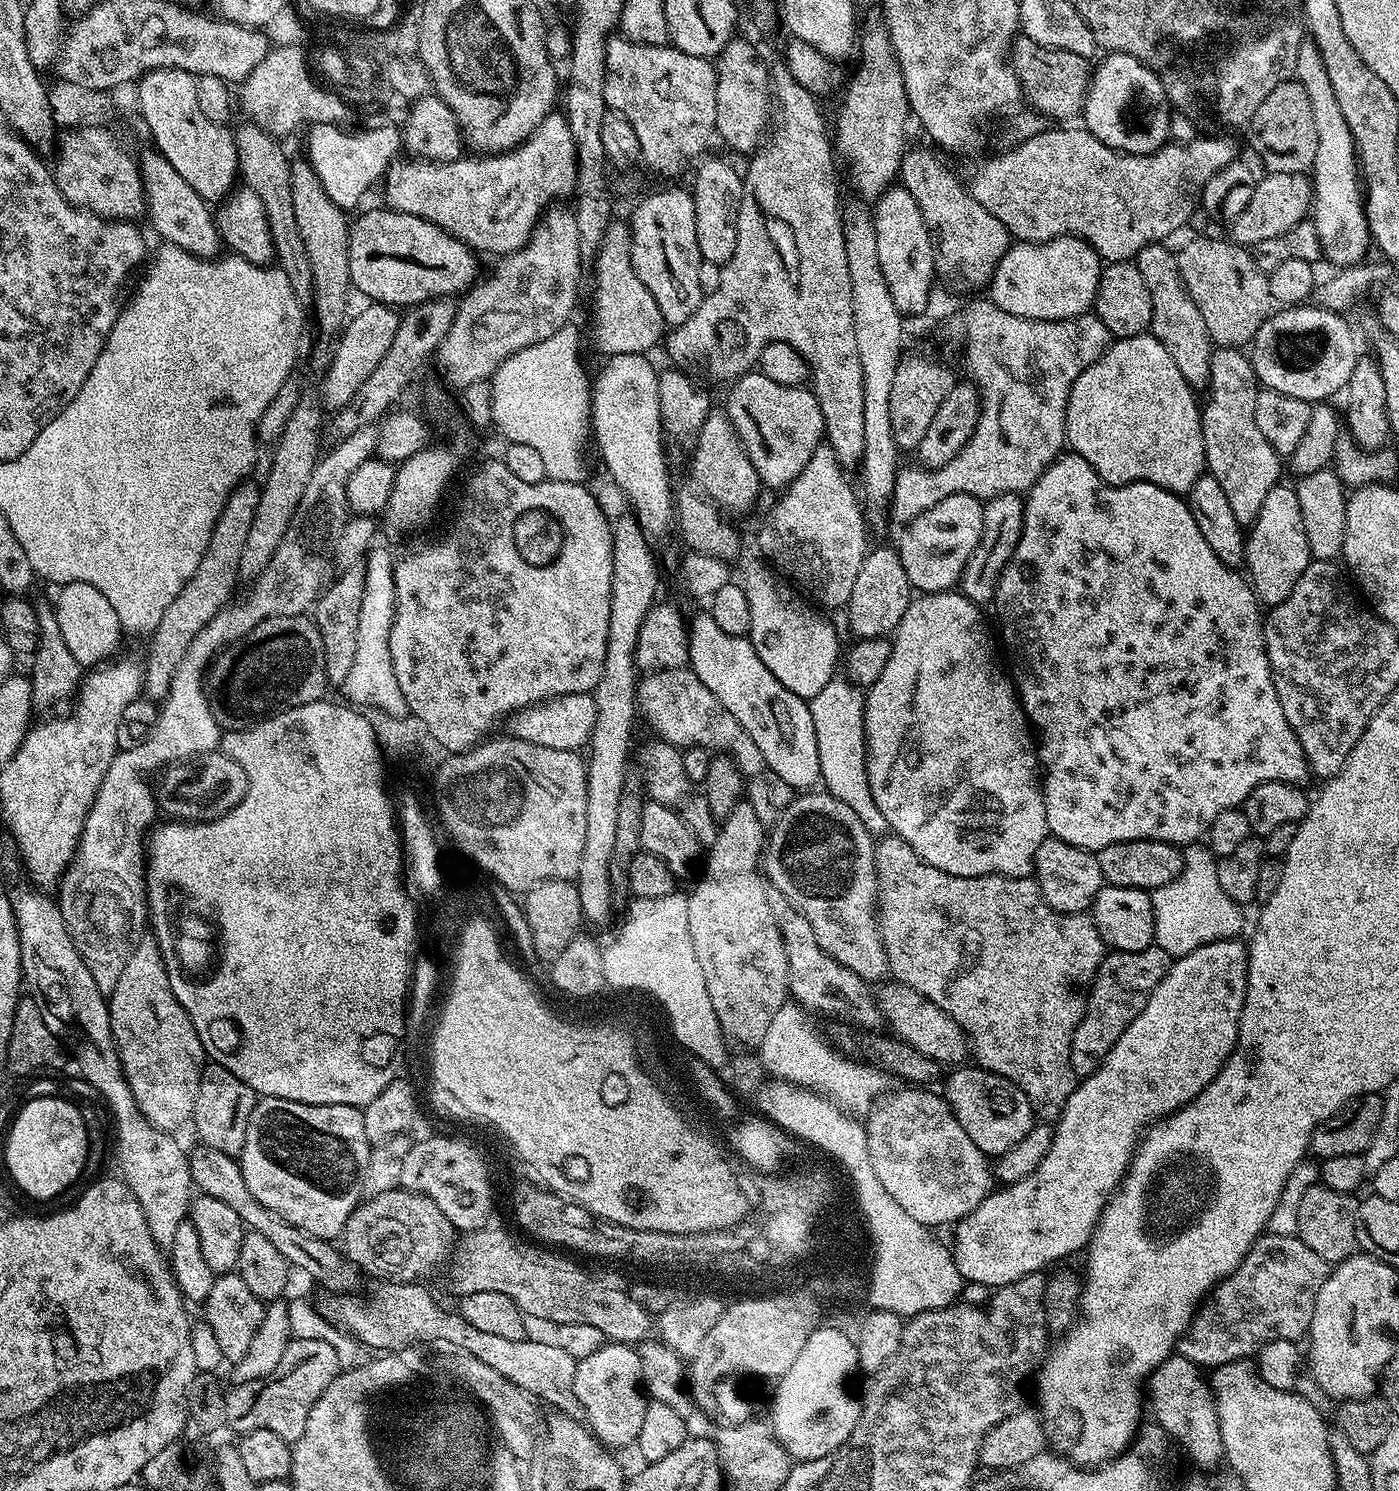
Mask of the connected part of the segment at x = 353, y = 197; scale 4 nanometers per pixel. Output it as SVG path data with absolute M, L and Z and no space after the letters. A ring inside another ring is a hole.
M313 123L308 132L308 153L306 159L311 164L314 174L318 174L318 182L330 194L330 198L345 210L351 210L364 195L372 188L372 183L379 181L387 173L389 166L401 155L402 152L402 132L394 125L379 127L378 129L360 130L355 136L352 132L343 132L336 124Z

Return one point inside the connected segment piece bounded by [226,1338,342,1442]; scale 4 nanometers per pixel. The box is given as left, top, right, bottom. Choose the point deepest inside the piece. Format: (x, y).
(281, 1402)

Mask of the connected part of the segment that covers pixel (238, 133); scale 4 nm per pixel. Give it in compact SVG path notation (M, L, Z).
M244 122L240 129L235 129L236 153L240 163L239 179L243 187L254 190L258 198L262 198L262 206L266 210L268 229L272 234L275 263L290 278L290 286L294 286L294 294L300 303L308 306L313 303L314 274L310 270L310 258L306 258L306 245L302 242L302 234L298 234L298 218L294 218L294 194L290 191L290 170L292 160L284 153L284 148L277 137L251 122Z

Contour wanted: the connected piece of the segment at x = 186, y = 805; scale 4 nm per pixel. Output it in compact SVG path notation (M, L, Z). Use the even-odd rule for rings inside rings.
M223 750L203 752L183 762L168 765L159 773L154 784L154 795L161 813L169 812L176 822L199 824L225 816L242 802L248 792L246 770L227 756Z

